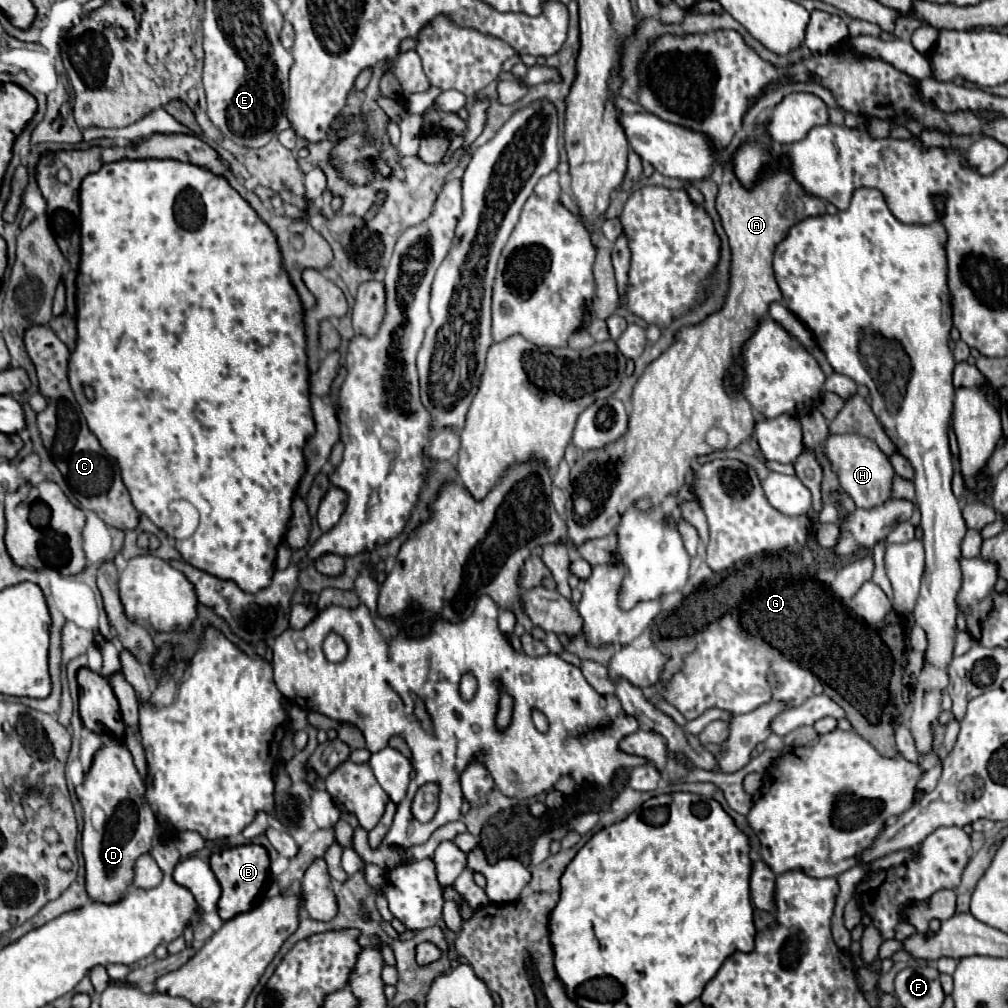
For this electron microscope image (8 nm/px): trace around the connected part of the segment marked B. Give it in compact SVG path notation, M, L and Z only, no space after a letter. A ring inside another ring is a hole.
M249 843L249 845L239 845L239 847L231 847L231 849L213 853L209 859L209 865L221 885L219 917L223 921L229 921L229 919L237 917L239 913L245 913L245 911L251 911L253 907L257 907L271 887L269 855L267 855L265 847L261 847L261 845Z

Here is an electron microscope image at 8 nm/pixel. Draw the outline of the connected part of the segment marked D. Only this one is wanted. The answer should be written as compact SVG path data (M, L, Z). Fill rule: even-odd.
M113 739L99 749L89 773L85 773L85 783L77 787L77 797L83 805L85 819L83 857L89 899L105 905L119 903L133 885L135 861L143 853L149 853L157 839L157 819L145 799L145 783L139 777L133 757L123 743ZM95 807L103 809L105 813L105 823L101 829L95 829L91 823L91 813Z

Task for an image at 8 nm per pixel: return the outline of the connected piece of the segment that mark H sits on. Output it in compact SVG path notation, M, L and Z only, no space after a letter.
M829 435L823 447L823 455L829 459L831 469L839 479L839 487L853 499L855 507L873 509L891 499L895 469L889 457L875 445L875 441L863 435Z

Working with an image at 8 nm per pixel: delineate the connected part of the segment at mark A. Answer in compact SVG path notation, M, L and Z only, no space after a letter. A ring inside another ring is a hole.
M725 165L723 169L723 183L719 187L717 195L717 213L721 217L721 225L729 237L731 247L731 275L729 275L729 289L725 303L719 311L707 315L701 323L685 325L677 331L675 341L665 349L655 361L651 361L645 369L645 373L639 377L639 381L633 387L633 409L629 415L629 429L623 437L619 437L613 443L607 443L603 449L591 449L585 451L575 465L571 467L571 483L573 483L573 515L569 517L569 539L573 545L579 545L587 539L597 539L609 535L623 511L629 505L637 505L641 509L657 507L663 503L667 495L677 493L683 487L683 477L691 469L693 461L701 455L709 455L709 445L705 443L705 433L711 427L721 427L729 433L729 447L735 449L741 443L749 443L753 437L753 409L739 397L727 397L725 381L727 365L735 361L735 353L739 353L739 345L753 333L755 321L761 319L771 301L781 301L783 295L775 283L775 277L771 273L771 261L775 255L777 245L787 237L789 229L799 221L807 217L819 217L825 215L825 203L817 197L805 195L801 185L791 177L789 171L779 169L775 173L765 173L763 179L753 189L743 189L739 185L737 177L733 175L731 165ZM577 501L587 501L587 513L577 515Z

